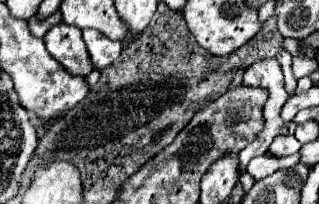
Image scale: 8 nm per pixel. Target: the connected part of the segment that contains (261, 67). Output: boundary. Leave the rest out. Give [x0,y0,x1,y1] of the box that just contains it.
[238,58,288,170]

